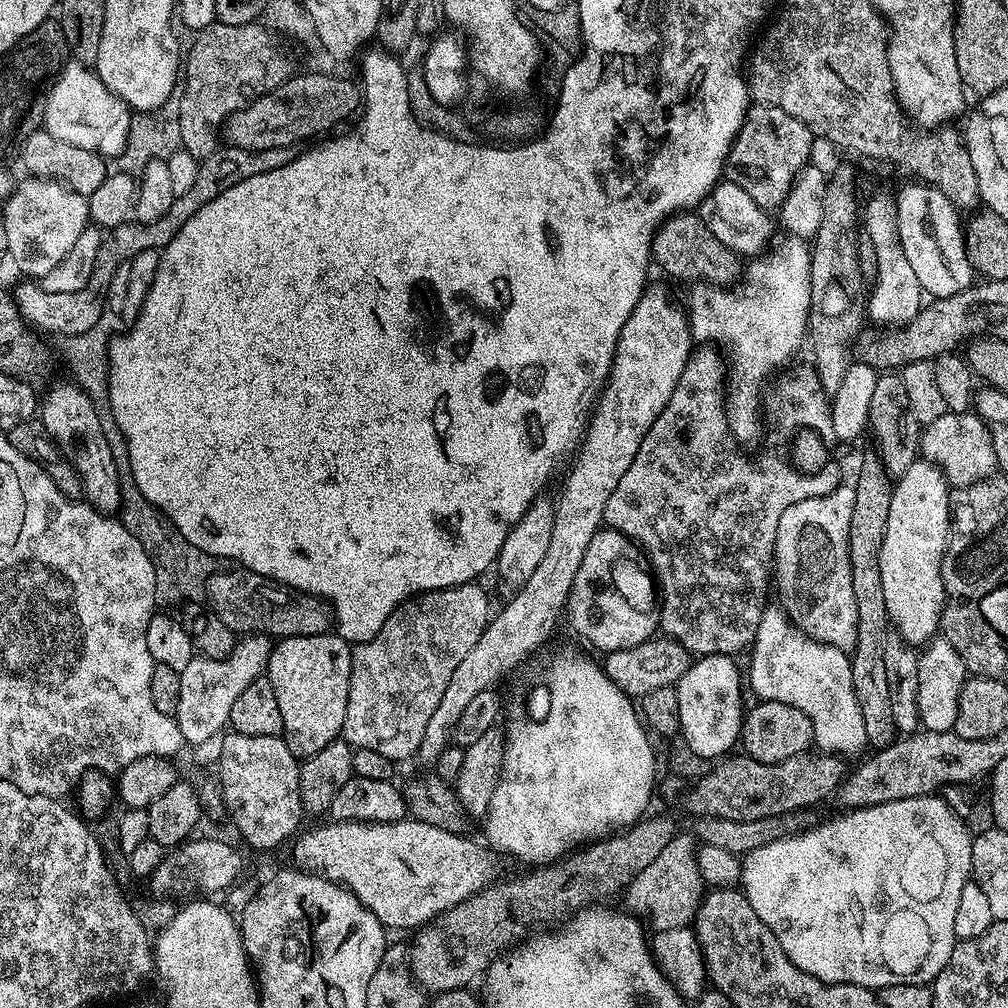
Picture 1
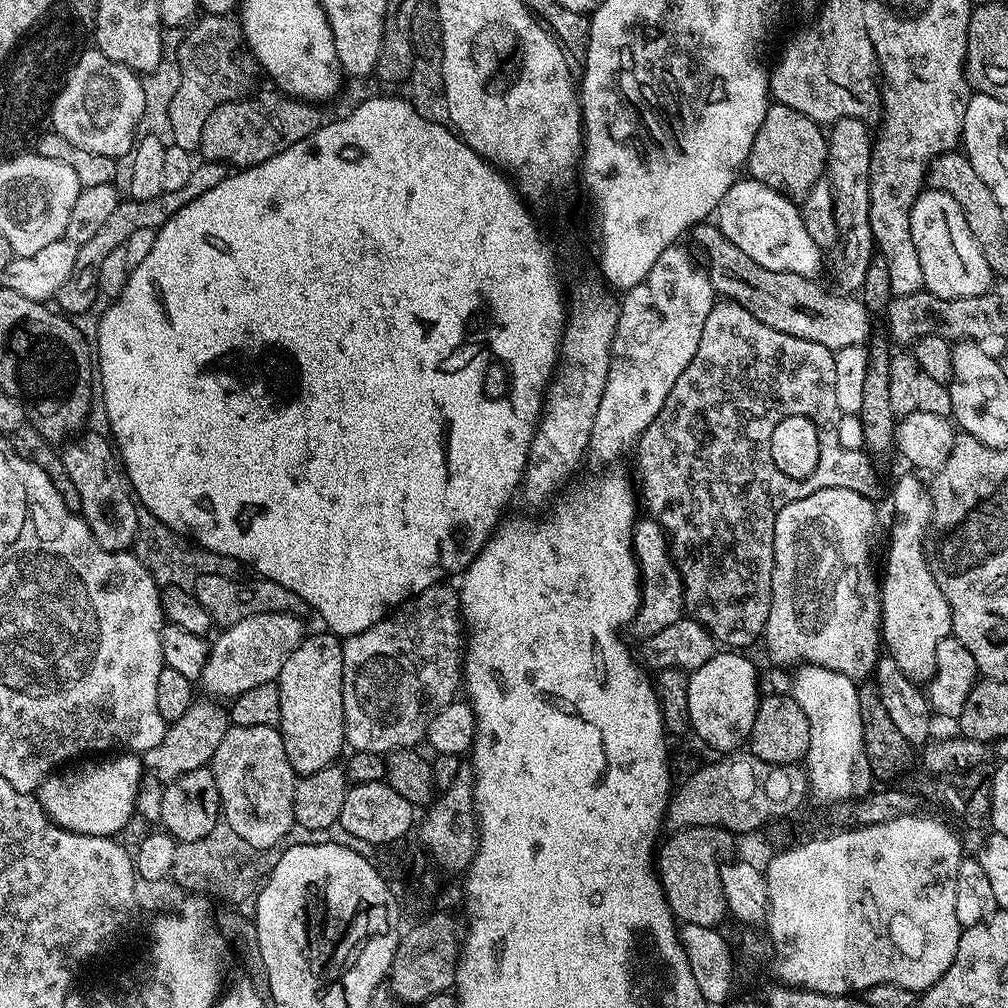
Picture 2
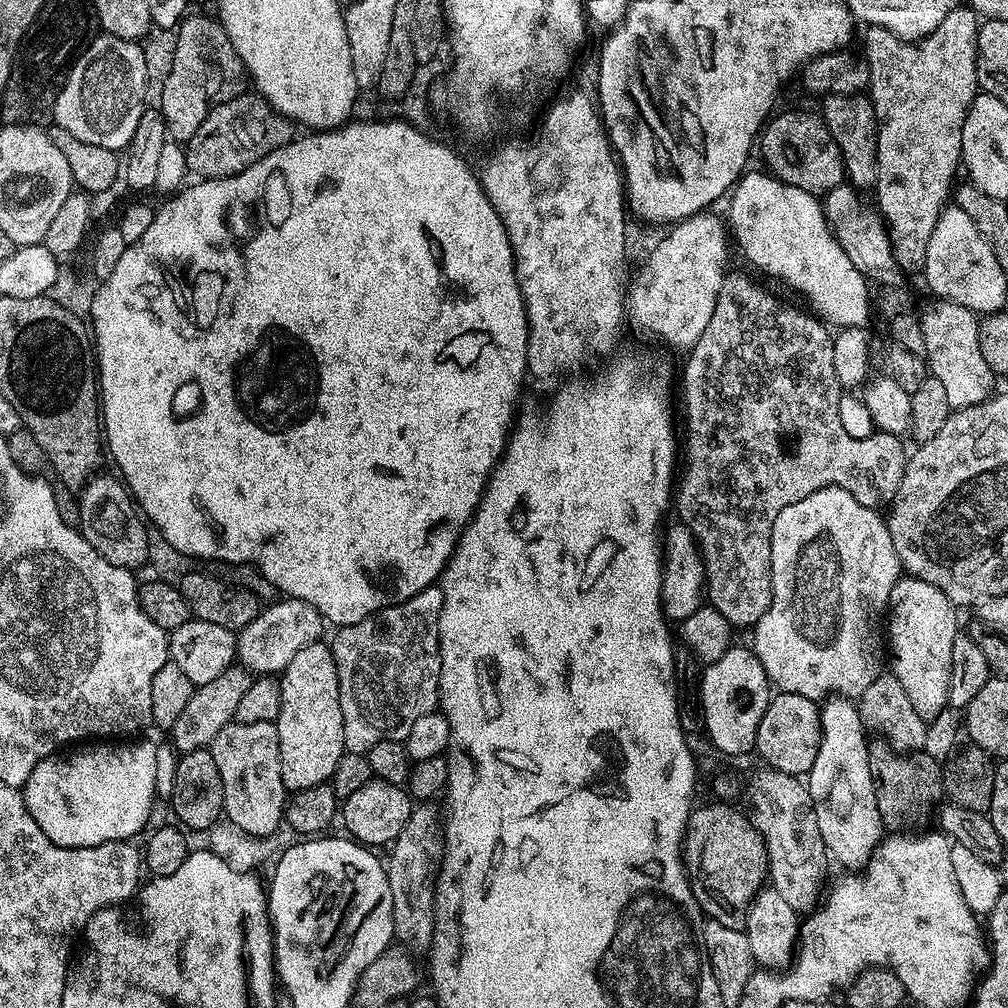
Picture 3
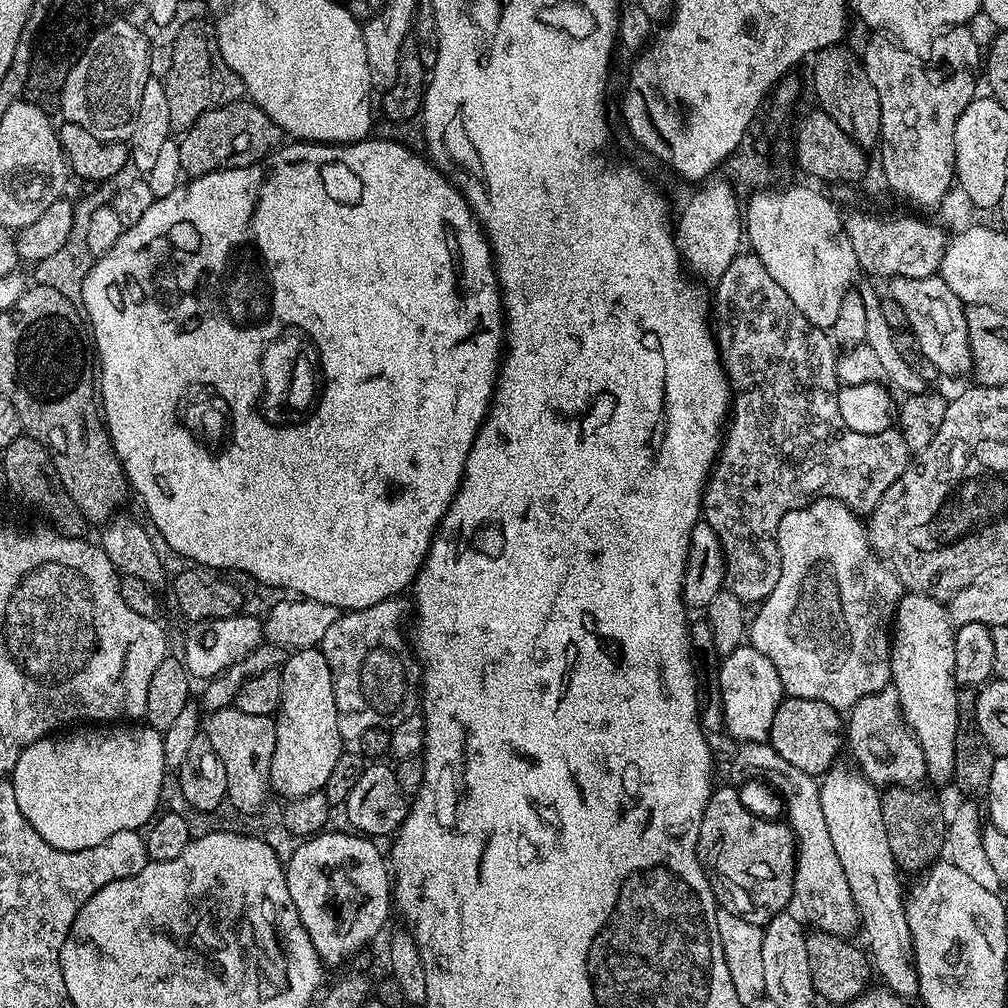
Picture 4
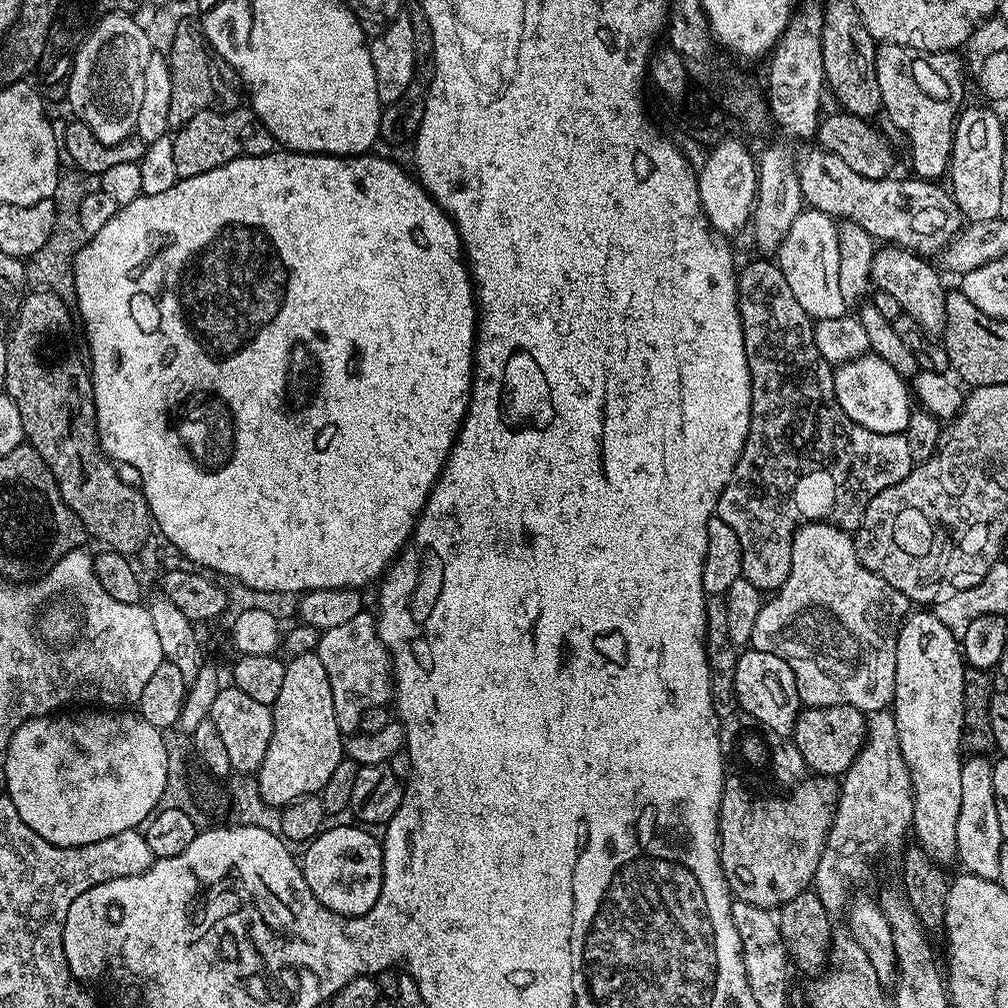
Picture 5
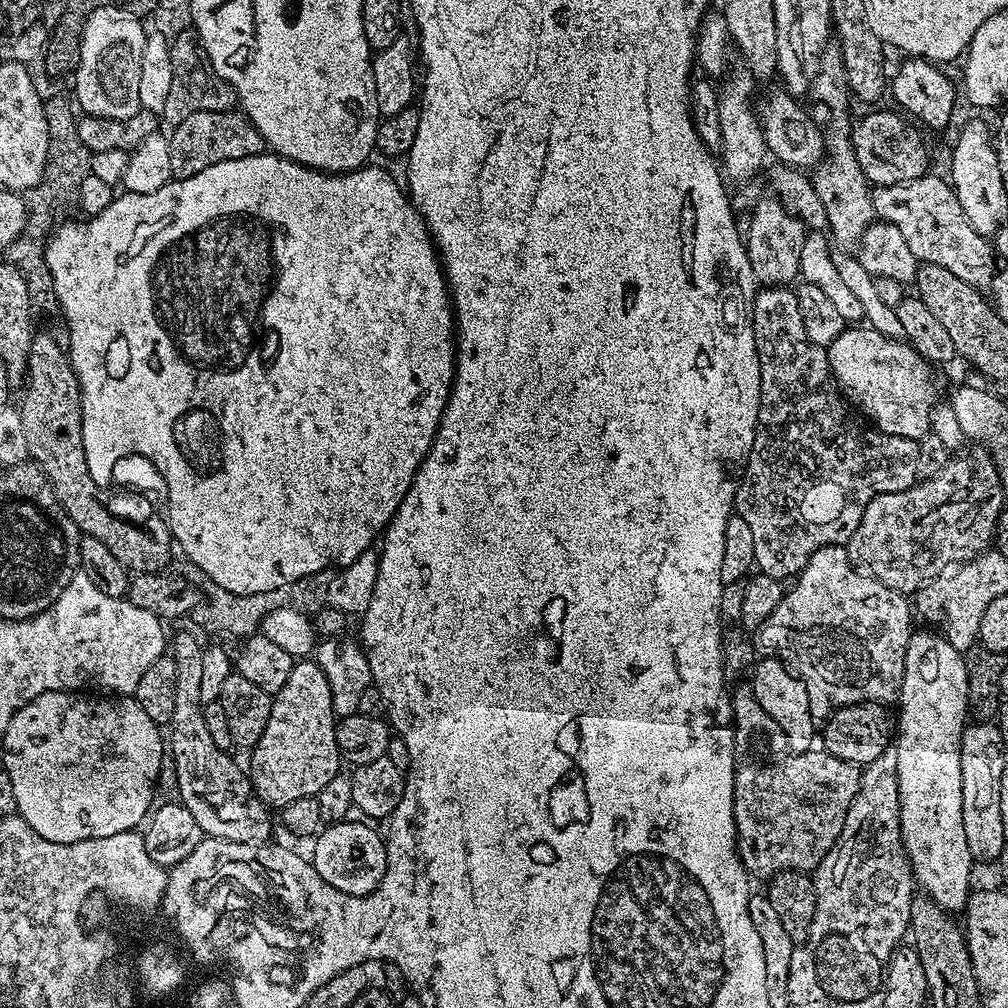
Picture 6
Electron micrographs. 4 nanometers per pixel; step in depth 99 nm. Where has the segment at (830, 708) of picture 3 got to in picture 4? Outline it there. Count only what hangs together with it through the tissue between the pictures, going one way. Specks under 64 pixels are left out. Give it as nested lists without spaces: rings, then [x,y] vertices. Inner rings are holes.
[[[834,766],[825,772],[819,781],[821,792],[821,806],[823,817],[826,818],[826,827],[830,832],[830,839],[834,842],[835,853],[842,862],[846,872],[846,879],[850,884],[853,902],[862,921],[862,932],[868,935],[867,951],[870,953],[871,963],[875,971],[884,975],[883,983],[891,992],[905,998],[912,998],[920,991],[916,961],[912,955],[912,930],[908,915],[904,909],[906,903],[905,885],[900,885],[902,873],[896,867],[894,854],[890,854],[890,838],[886,838],[886,826],[882,822],[882,806],[880,805],[881,793],[877,785],[871,784],[864,775],[855,767],[840,768]]]

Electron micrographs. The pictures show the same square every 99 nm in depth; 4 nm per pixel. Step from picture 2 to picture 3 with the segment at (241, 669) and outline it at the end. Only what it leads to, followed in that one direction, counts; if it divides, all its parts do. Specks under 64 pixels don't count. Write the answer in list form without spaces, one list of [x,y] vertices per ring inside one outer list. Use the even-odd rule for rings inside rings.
[[[292,597],[269,603],[261,609],[246,627],[237,633],[237,661],[248,671],[257,675],[283,673],[291,658],[303,647],[317,643],[323,636],[324,619],[309,603]]]

